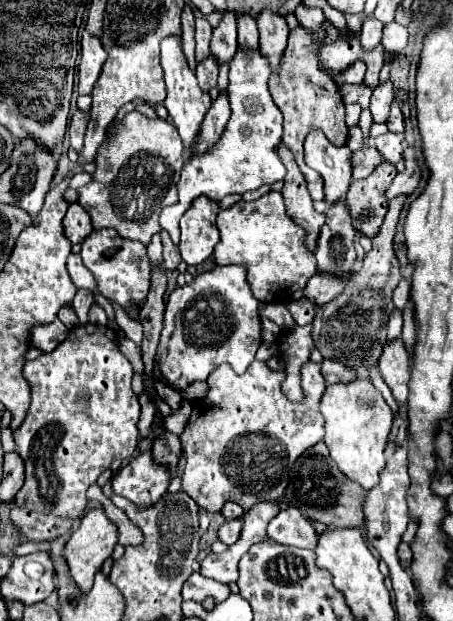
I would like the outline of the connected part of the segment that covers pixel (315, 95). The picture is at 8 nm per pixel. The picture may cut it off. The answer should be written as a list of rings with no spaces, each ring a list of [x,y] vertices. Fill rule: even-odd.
[[[325,22],[323,32],[325,32],[325,40],[321,44],[317,44],[313,38],[313,32],[309,32],[307,28],[297,26],[295,30],[291,30],[287,50],[283,52],[283,66],[279,66],[279,70],[273,72],[269,78],[269,92],[285,118],[283,144],[295,154],[295,160],[307,180],[307,188],[309,188],[313,200],[323,200],[323,188],[321,188],[323,178],[319,172],[311,170],[303,160],[305,134],[309,132],[311,126],[319,126],[327,134],[327,138],[339,138],[339,140],[343,140],[343,144],[347,142],[345,104],[339,94],[339,88],[327,74],[321,72],[321,68],[317,68],[317,48],[323,48],[323,46],[327,46],[327,42],[333,42],[337,38],[339,30],[331,22]]]

